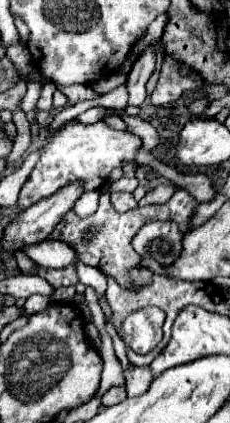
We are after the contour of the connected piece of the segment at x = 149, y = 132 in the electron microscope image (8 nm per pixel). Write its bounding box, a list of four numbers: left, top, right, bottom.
[107,109,160,152]

